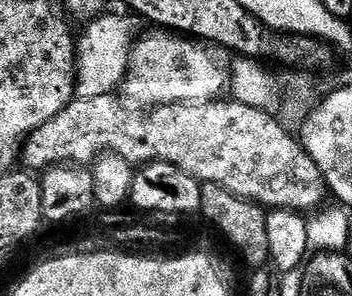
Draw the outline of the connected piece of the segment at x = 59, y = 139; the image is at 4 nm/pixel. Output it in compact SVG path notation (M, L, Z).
M114 93L100 95L98 98L78 97L68 107L64 107L64 111L56 115L56 119L50 119L26 138L20 161L30 171L45 171L55 167L86 167L106 153L122 156L134 167L163 161L174 164L181 173L193 177L199 183L219 185L266 209L289 209L299 213L317 210L316 207L328 195L328 186L302 143L295 136L293 138L282 127L278 121L280 119L273 114L245 106L235 99L226 100L181 101L178 105L159 105L142 112Z

